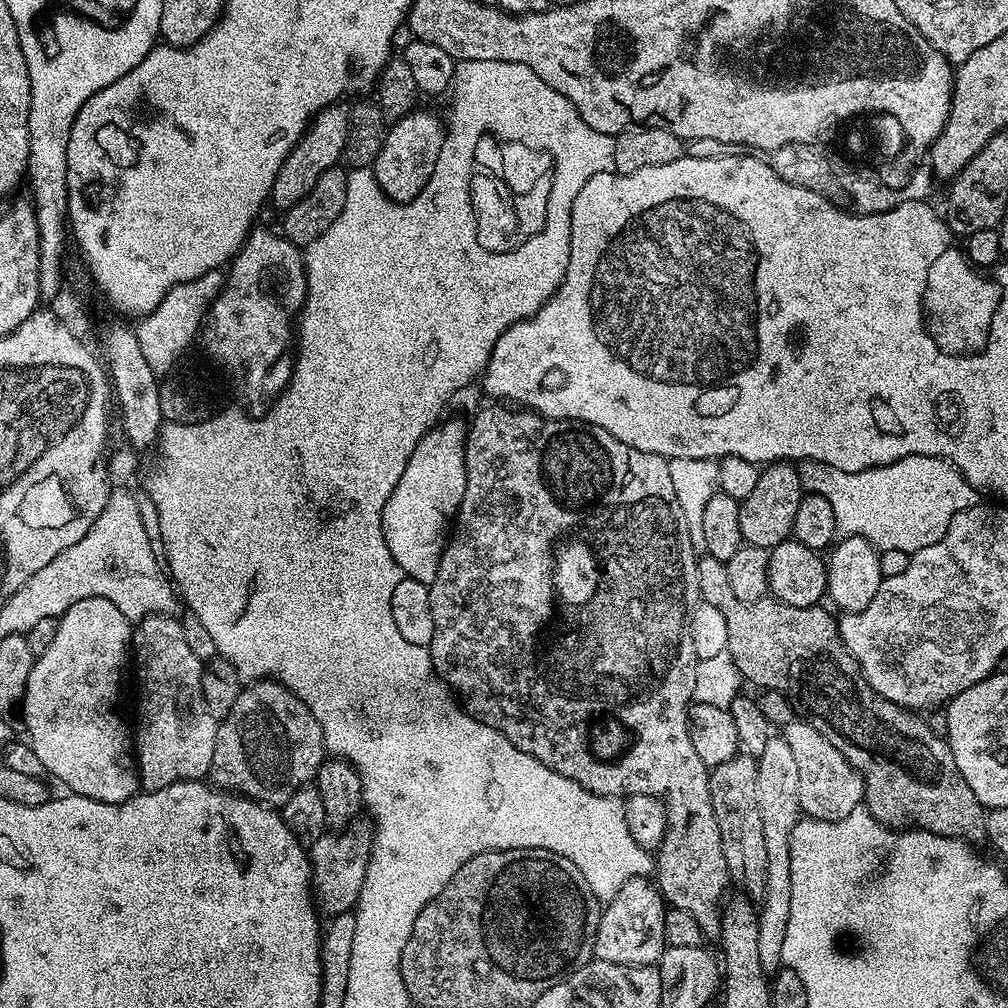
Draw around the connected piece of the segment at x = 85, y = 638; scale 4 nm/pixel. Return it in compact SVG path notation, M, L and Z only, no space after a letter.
M82 598L82 602L74 602L74 606L67 608L64 611L64 615L59 617L57 634L55 634L54 640L44 653L35 657L30 670L30 678L26 682L26 694L24 695L22 713L24 712L24 724L28 727L29 737L27 739L30 741L34 753L38 754L42 760L45 773L49 777L51 775L57 776L68 787L65 789L69 793L85 796L86 798L94 798L98 802L121 804L141 791L140 773L137 765L134 763L134 736L130 728L128 732L128 724L124 721L124 712L120 709L120 683L124 680L124 663L127 660L129 663L130 660L130 645L133 631L133 621L129 620L126 614L122 614L122 610L118 610L118 606L114 606L114 602L106 602L106 598Z

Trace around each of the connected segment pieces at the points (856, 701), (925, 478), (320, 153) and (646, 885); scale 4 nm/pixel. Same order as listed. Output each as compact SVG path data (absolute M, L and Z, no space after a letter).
M704 554L697 559L696 574L694 584L700 587L699 599L703 603L710 606L718 606L718 610L722 610L722 618L726 618L726 634L728 635L728 653L734 658L734 666L738 666L741 677L745 681L748 680L752 684L757 684L757 689L767 690L770 692L781 692L786 699L791 702L795 715L799 719L807 720L810 726L814 726L814 730L818 730L818 734L822 734L831 742L831 744L843 754L850 762L850 766L859 772L860 777L864 780L864 798L863 803L866 805L869 814L875 820L879 820L881 824L893 829L900 830L905 826L915 826L917 829L926 832L936 832L940 836L954 836L957 838L972 838L975 832L979 833L982 828L982 821L986 815L984 805L978 802L978 798L974 798L974 790L970 790L970 786L966 786L966 778L962 778L962 774L958 770L958 766L954 762L954 754L950 750L947 739L943 735L940 736L923 720L923 715L917 714L915 711L901 708L900 705L890 702L886 698L882 698L870 685L864 682L863 676L858 671L858 665L852 659L847 650L844 648L843 642L840 640L840 629L838 627L837 617L831 616L824 609L824 606L815 604L814 606L786 606L781 600L775 598L765 598L758 602L738 602L738 598L734 598L734 590L730 590L730 582L728 581L727 566L725 561L714 558L713 556Z
M907 456L893 464L883 464L877 468L862 470L861 472L843 472L837 468L819 464L816 468L812 468L812 484L816 484L817 494L822 498L826 498L826 502L830 502L830 506L834 509L834 518L836 519L837 525L841 529L848 528L844 530L847 530L849 533L866 537L871 544L876 545L881 553L890 550L913 553L922 550L926 546L934 546L934 542L938 542L942 538L942 534L946 534L946 530L950 526L954 514L966 510L971 504L977 503L978 500L976 489L970 486L970 482L966 482L964 475L954 467L950 460L941 460L939 456Z
M333 106L323 108L322 111L312 121L304 137L294 146L282 162L282 170L278 170L278 178L274 178L270 204L279 210L293 208L310 190L314 190L314 182L326 174L326 170L337 167L341 163L348 137L348 108L344 106Z
M651 879L627 880L618 890L618 894L614 894L614 898L603 905L596 931L595 959L617 966L643 965L644 940L661 939L665 913L666 901Z

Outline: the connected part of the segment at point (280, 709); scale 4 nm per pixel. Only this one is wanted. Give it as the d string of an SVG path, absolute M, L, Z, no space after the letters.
M265 678L245 687L234 702L234 710L219 721L214 742L214 758L210 780L221 790L235 790L239 795L265 806L282 806L300 788L311 785L324 765L326 749L322 738L322 726L318 718L300 699L283 684Z

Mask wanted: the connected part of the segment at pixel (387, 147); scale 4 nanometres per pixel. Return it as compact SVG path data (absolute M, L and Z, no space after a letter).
M413 110L401 116L384 133L384 145L378 154L374 171L378 186L389 199L397 204L406 204L417 196L426 186L438 154L444 145L445 125L432 112Z

